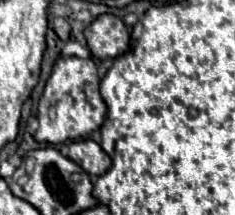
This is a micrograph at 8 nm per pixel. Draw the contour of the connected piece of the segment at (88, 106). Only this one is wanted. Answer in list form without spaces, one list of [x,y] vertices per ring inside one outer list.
[[[59,56],[39,100],[39,128],[35,132],[35,140],[59,144],[67,140],[87,138],[95,128],[103,124],[105,114],[107,106],[99,94],[99,76],[95,62],[91,58]]]

